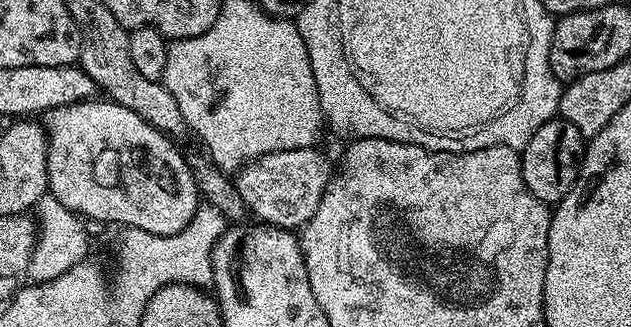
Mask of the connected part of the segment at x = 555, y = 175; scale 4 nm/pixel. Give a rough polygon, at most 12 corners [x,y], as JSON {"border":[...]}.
{"border":[[547,121],[519,151],[525,190],[560,203],[586,146],[571,121]]}

